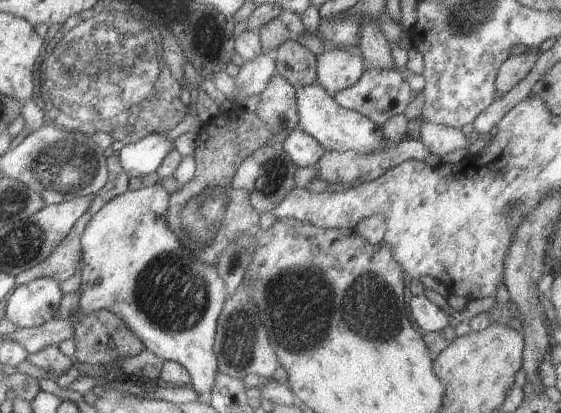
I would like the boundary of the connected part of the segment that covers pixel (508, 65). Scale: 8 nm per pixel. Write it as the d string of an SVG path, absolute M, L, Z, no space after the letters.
M537 49L531 50L531 52L525 52L525 54L511 55L507 62L499 68L499 72L495 82L495 91L501 96L505 96L520 80L523 80L529 72L537 58L540 55Z

